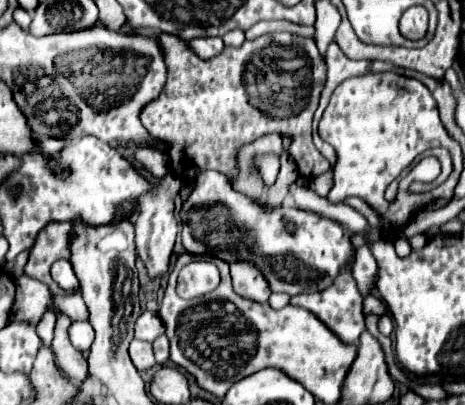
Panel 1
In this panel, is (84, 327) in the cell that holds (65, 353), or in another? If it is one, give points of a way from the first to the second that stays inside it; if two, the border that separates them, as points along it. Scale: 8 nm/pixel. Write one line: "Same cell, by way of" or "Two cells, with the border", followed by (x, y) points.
Two cells, with the border (73, 321), (73, 324), (70, 326), (69, 329), (70, 342), (78, 350), (81, 350), (84, 354), (86, 354)

